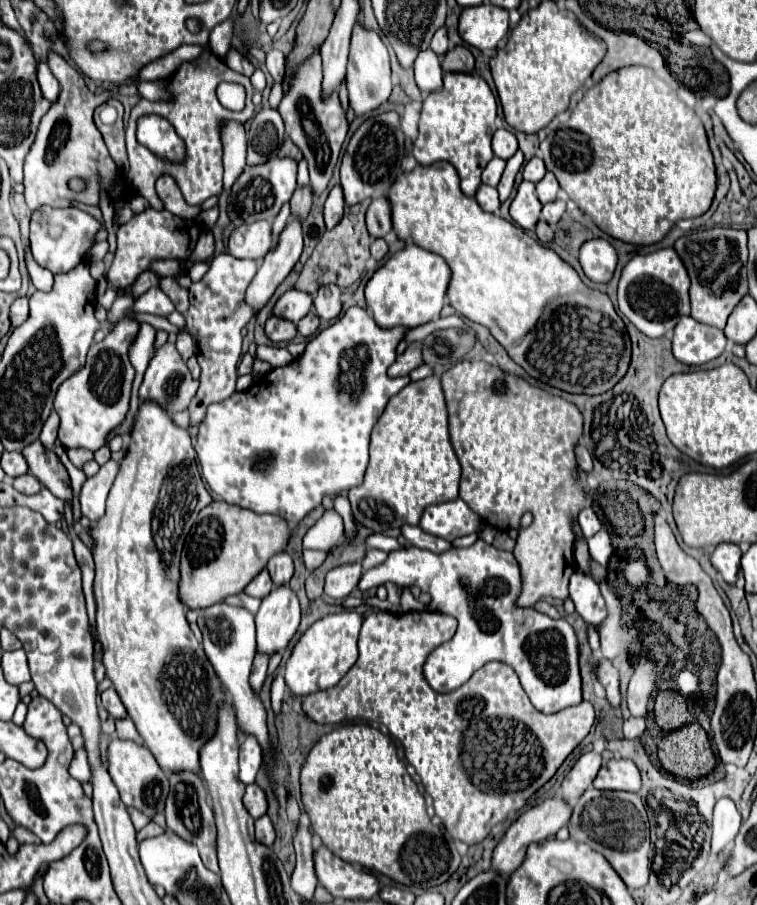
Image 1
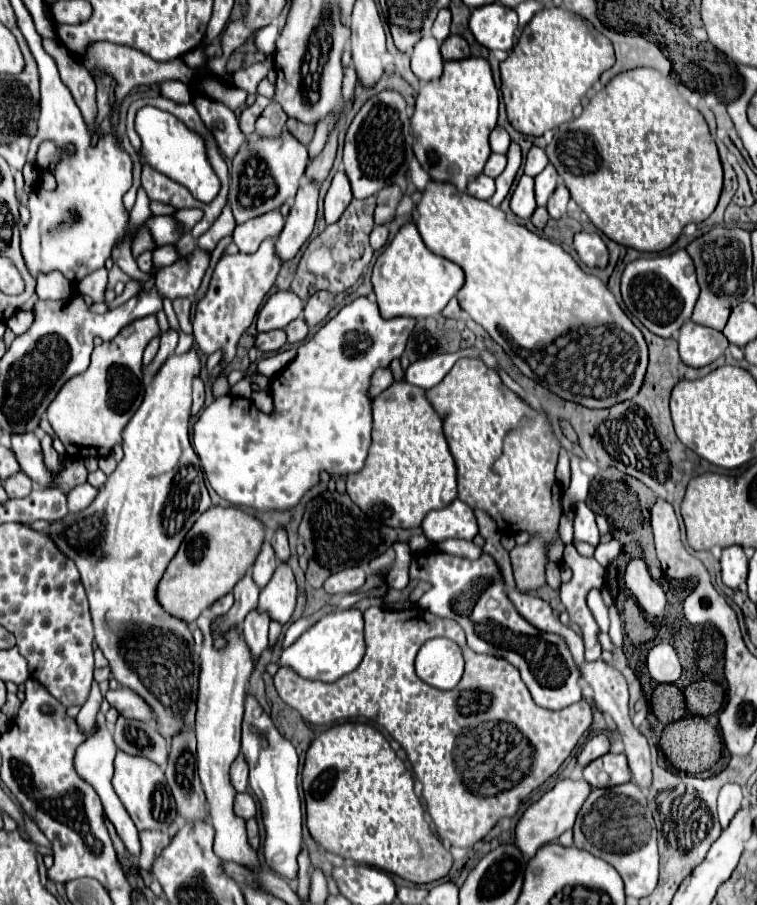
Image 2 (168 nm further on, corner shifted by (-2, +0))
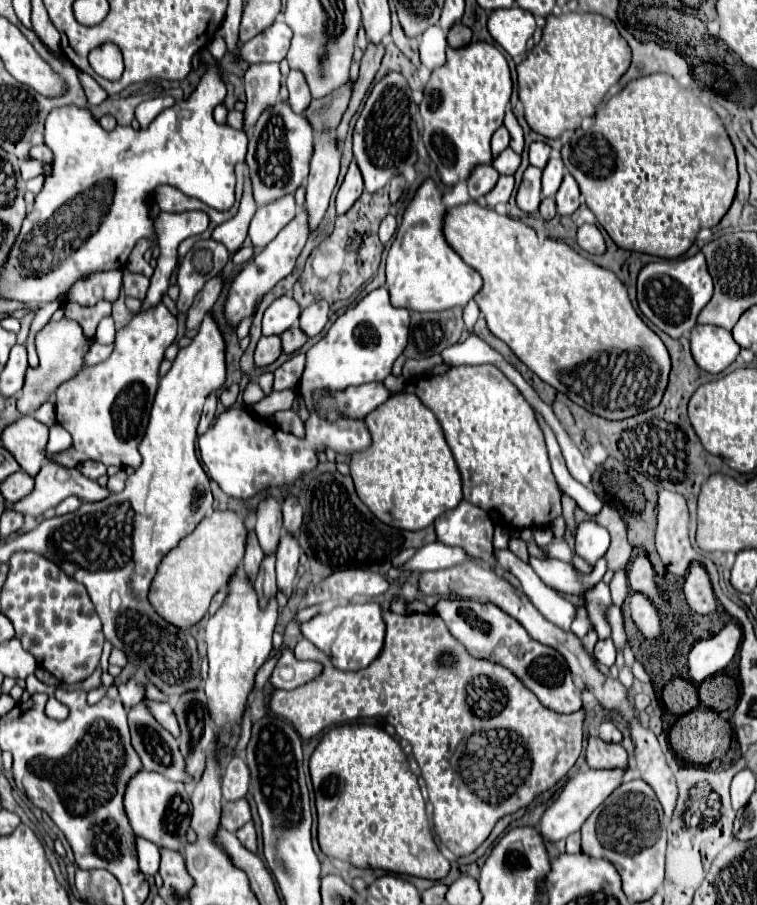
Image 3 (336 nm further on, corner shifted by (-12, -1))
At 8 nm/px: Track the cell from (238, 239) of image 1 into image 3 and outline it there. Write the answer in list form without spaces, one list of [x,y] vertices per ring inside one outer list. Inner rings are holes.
[[[294,196],[288,198],[280,198],[280,202],[272,202],[268,206],[262,206],[256,210],[252,222],[250,222],[250,240],[252,246],[262,250],[266,248],[276,234],[296,216],[296,208],[294,208]]]

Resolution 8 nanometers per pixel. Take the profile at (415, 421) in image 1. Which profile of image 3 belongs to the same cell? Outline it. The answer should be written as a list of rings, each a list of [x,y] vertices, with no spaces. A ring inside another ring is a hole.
[[[392,394],[366,418],[372,446],[350,458],[350,474],[360,500],[388,526],[422,530],[462,500],[462,480],[440,422],[416,394]]]

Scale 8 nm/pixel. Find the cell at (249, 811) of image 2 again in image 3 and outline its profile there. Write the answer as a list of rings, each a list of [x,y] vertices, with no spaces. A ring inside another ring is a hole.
[[[246,798],[236,800],[236,802],[226,802],[222,806],[222,828],[224,830],[240,830],[246,822],[252,820],[252,812],[250,812],[250,804]]]

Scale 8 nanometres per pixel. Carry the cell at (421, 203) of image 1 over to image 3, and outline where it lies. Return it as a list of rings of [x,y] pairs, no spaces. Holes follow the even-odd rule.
[[[472,200],[448,208],[442,234],[452,250],[482,274],[484,286],[474,300],[490,332],[504,340],[538,378],[566,394],[578,406],[608,420],[624,420],[658,406],[668,384],[670,356],[664,342],[632,308],[628,292],[616,274],[580,256],[566,242],[540,238],[524,222],[508,214],[498,214],[494,208],[480,206]]]

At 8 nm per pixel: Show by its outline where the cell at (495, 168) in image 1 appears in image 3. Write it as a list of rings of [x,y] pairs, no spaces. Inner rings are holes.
[[[508,148],[508,150],[504,150],[504,152],[492,162],[492,166],[494,166],[500,174],[514,174],[514,172],[518,170],[518,166],[520,166],[520,156],[518,156],[512,148]]]

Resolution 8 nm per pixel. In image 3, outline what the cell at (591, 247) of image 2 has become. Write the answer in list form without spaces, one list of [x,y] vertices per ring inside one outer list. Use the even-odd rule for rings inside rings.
[[[584,224],[578,228],[578,244],[582,250],[588,254],[604,254],[606,252],[606,242],[602,232],[594,224]]]

